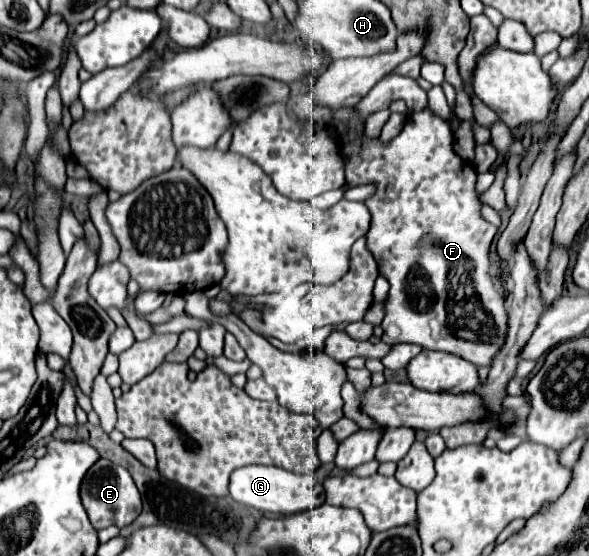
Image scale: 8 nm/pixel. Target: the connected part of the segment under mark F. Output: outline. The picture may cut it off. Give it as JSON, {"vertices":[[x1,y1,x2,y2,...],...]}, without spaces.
{"vertices":[[422,110,422,114,410,116,408,122,404,124,404,130,390,142,382,142,380,138,360,138,356,142,346,142,342,146,342,158,344,158,344,172,346,172,346,184,344,188,356,188,356,186,364,186,364,184,372,184,376,190,370,198,364,200,364,206,368,206,370,214,372,214,372,222,370,222,370,230,366,234,366,246,372,252,372,256,378,262,380,268,380,276,384,276,390,282,390,292,384,300,384,334,382,334,382,342,410,342,410,344,418,344,422,348,428,350,442,350,442,352,450,352,456,354,476,366,490,366,492,358,496,356,496,352,500,350,500,346,504,344,506,338,506,308,504,308,504,298,502,294,496,290,492,276,490,276,490,260,488,260,488,252,492,246,492,240,498,232,498,228,494,228,492,224,488,224,482,214,480,208,482,204,478,202,478,194,476,194,476,170,468,164,468,170,464,170,464,160,452,150,452,128,446,120,434,116,430,110]]}

